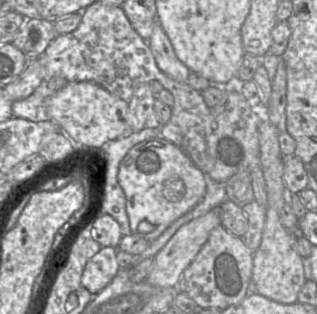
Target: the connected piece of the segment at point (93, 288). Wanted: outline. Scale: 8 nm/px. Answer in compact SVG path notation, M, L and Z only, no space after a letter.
M102 247L87 262L81 283L93 296L104 289L119 271L116 252L115 247Z

